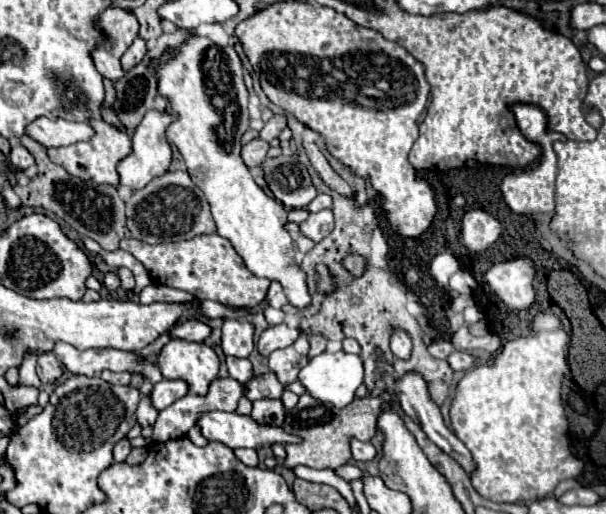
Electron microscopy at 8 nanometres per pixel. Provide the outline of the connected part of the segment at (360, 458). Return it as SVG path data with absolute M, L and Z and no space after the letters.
M351 440L351 452L353 458L357 462L369 462L375 458L375 448L371 442L359 442L359 440Z

